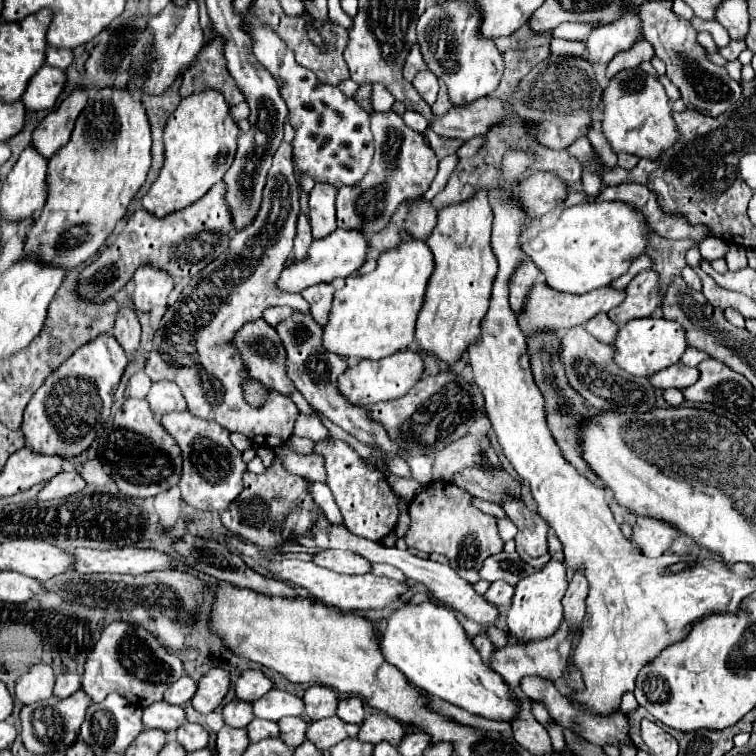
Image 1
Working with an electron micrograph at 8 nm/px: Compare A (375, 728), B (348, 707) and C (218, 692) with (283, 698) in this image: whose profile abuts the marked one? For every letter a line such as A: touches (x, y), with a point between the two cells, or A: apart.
A: apart
B: apart
C: apart

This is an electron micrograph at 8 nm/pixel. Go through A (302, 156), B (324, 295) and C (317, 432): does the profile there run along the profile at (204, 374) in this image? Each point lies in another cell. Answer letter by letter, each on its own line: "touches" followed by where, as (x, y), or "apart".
A: touches (292, 150)
B: touches (307, 302)
C: touches (295, 423)

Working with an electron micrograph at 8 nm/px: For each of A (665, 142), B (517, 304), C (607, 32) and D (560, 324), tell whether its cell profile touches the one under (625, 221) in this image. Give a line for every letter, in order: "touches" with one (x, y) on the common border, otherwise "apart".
A: apart
B: touches (535, 264)
C: apart
D: touches (571, 292)

